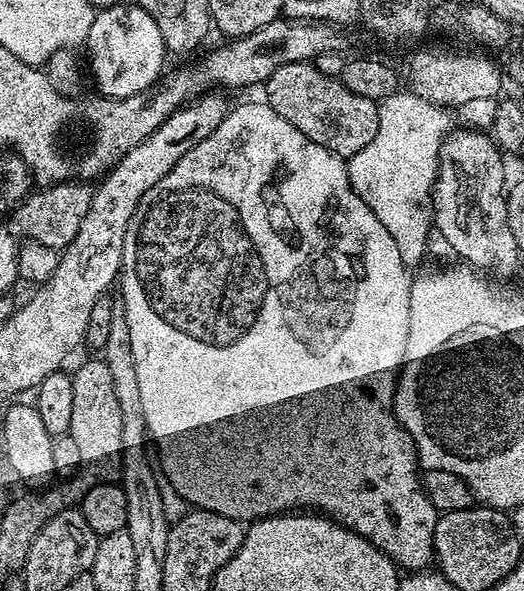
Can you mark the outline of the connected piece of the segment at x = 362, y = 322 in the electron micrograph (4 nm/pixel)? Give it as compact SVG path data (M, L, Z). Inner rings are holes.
M265 101L248 102L227 113L225 120L217 126L216 131L211 136L206 137L196 144L190 152L173 166L172 172L164 176L153 185L141 197L140 204L137 205L136 212L130 221L130 227L124 240L124 256L122 258L122 271L120 273L120 287L122 286L122 295L120 301L126 308L126 318L129 335L131 336L132 359L135 360L137 383L140 386L141 403L144 404L144 420L146 421L146 433L149 441L158 449L158 458L160 469L166 473L168 480L172 480L172 488L184 496L184 500L191 507L208 512L223 514L229 518L234 518L243 524L253 523L259 518L268 518L275 514L285 514L293 511L295 508L309 508L325 517L332 518L339 522L341 526L347 526L352 532L364 536L380 552L384 552L394 561L395 566L406 572L422 572L427 569L426 566L435 561L434 556L434 529L438 523L439 511L434 509L433 504L428 500L428 496L422 487L422 479L419 474L420 463L418 453L414 450L414 442L408 436L408 432L398 423L398 418L394 415L394 392L393 389L398 381L399 371L402 364L384 364L384 362L322 362L322 354L314 354L314 346L402 346L408 348L408 312L410 311L410 283L411 275L400 260L400 248L396 248L396 240L392 240L391 234L387 229L382 228L380 220L372 216L368 204L356 196L356 192L350 183L350 177L346 171L346 162L339 158L337 154L328 152L328 148L320 148L304 132L292 128L284 116L280 116L273 108L267 106Z

